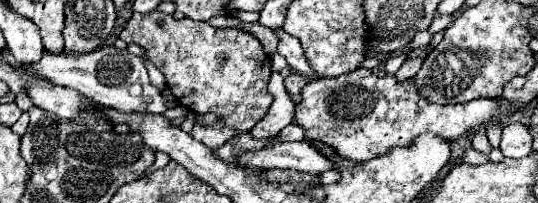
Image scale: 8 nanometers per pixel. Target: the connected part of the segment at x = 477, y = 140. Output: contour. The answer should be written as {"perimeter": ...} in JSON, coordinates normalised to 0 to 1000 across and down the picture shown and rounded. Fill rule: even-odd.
{"perimeter":[[[901,616],[887,635],[887,655],[883,655],[883,675],[879,675],[879,724],[896,754],[909,754],[909,744],[913,744],[914,724],[909,714],[905,665],[901,665]]]}

